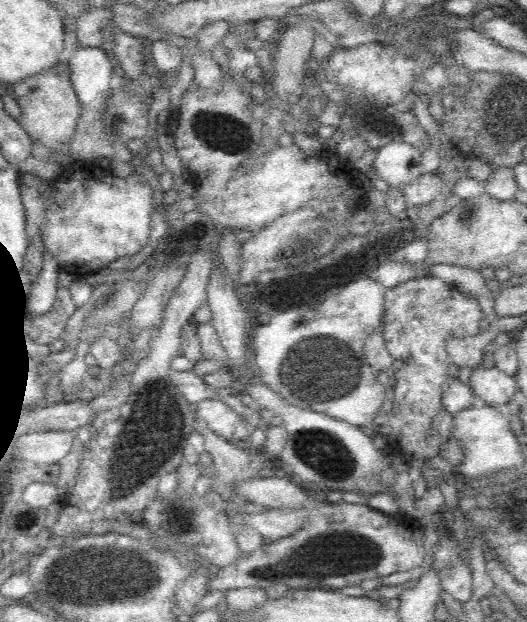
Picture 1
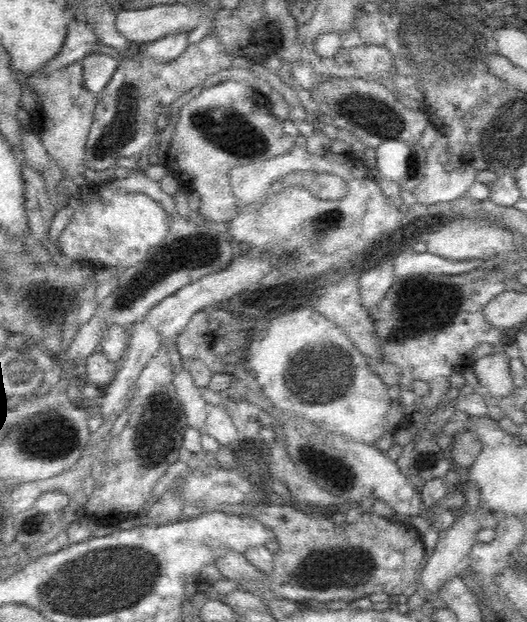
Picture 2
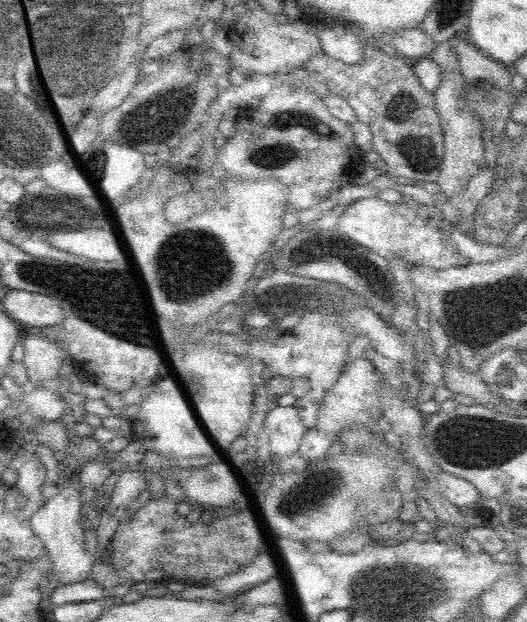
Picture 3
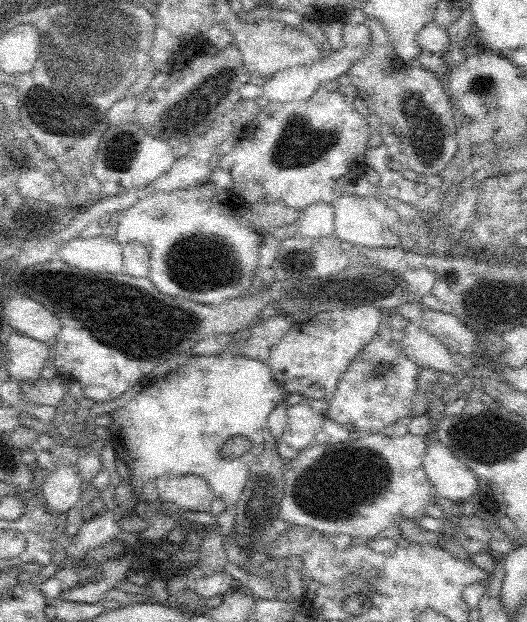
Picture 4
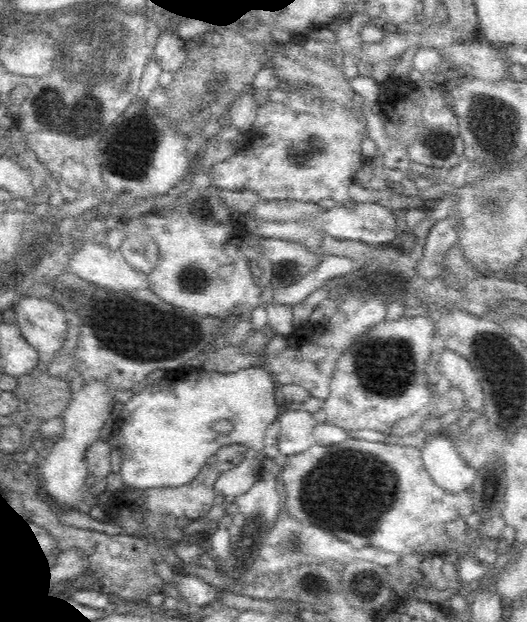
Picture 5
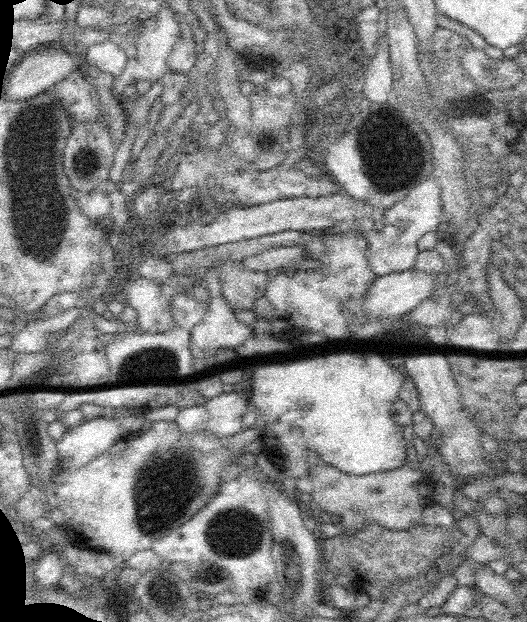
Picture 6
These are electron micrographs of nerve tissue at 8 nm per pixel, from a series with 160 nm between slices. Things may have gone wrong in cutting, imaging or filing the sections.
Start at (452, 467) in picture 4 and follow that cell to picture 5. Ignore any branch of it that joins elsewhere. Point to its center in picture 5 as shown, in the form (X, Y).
(451, 473)

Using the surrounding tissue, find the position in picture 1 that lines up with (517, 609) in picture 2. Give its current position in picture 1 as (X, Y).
(525, 610)

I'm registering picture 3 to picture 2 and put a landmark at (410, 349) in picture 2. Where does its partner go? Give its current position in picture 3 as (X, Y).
(132, 344)

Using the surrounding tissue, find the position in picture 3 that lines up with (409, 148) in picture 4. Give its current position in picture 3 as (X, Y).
(403, 155)

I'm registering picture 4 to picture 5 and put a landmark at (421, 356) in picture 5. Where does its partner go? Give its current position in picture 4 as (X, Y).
(415, 355)

